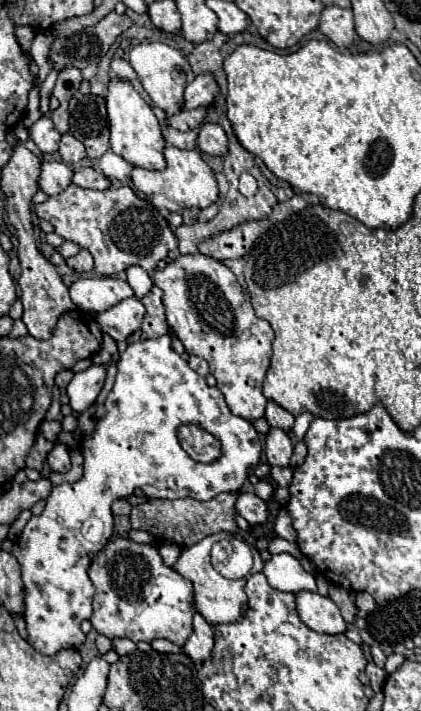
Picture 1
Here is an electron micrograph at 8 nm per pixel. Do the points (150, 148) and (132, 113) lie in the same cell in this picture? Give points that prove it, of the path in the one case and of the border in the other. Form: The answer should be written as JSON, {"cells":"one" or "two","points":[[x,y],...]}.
{"cells":"one","points":[[148,150],[131,141]]}

